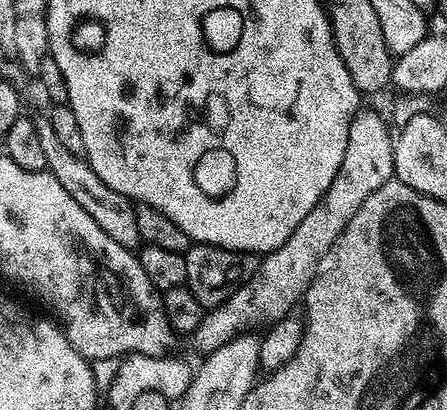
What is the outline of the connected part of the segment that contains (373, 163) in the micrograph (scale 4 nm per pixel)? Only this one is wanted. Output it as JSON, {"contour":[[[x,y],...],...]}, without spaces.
{"contour":[[[357,109],[346,140],[346,156],[342,156],[338,176],[330,180],[330,188],[326,188],[322,200],[314,204],[310,212],[306,212],[306,220],[302,220],[302,224],[290,232],[290,240],[286,240],[286,244],[277,250],[263,255],[256,271],[223,304],[207,311],[202,324],[198,324],[198,328],[190,335],[193,348],[200,350],[201,355],[222,348],[222,344],[237,334],[255,331],[255,326],[268,328],[281,318],[289,317],[295,311],[292,310],[295,306],[297,309],[312,283],[320,261],[328,255],[338,236],[342,236],[346,224],[354,220],[354,212],[362,208],[370,192],[378,192],[382,184],[393,181],[394,134],[388,128],[390,126],[385,115],[383,118],[376,110]]]}

